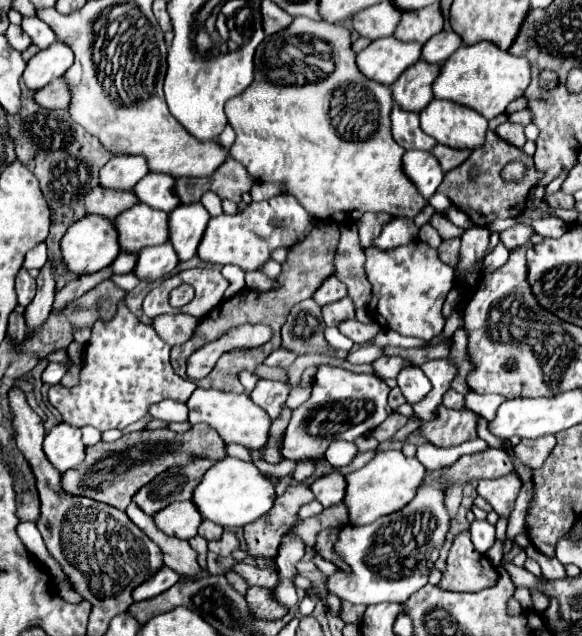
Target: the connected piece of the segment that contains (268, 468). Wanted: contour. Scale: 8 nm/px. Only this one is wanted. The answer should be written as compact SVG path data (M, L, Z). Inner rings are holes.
M252 452L252 456L254 456L254 464L258 466L258 470L260 470L264 476L270 476L272 478L282 478L292 474L298 464L298 461L284 459L276 465L271 465L262 462L262 460L258 460L258 452Z

